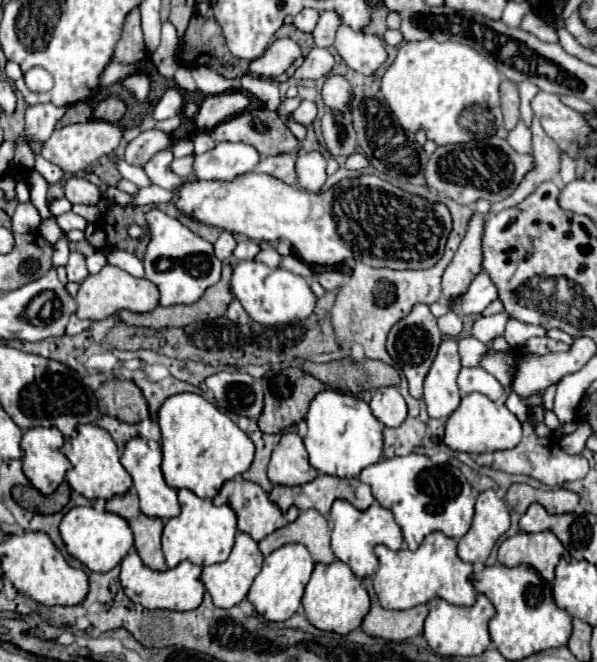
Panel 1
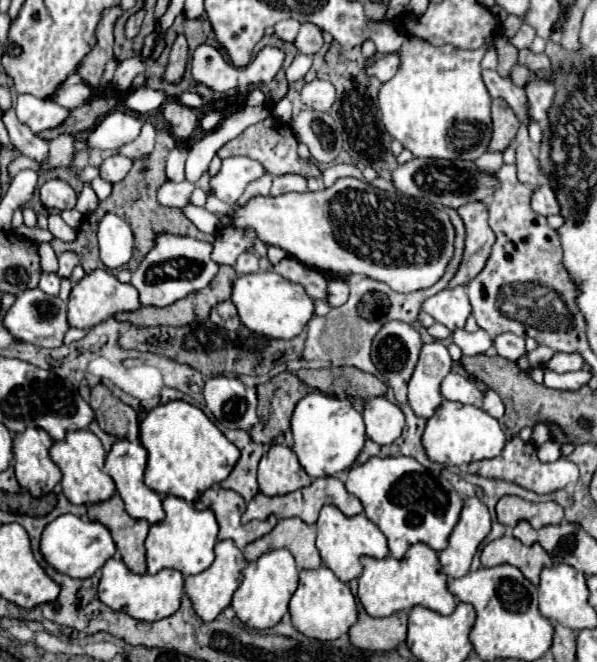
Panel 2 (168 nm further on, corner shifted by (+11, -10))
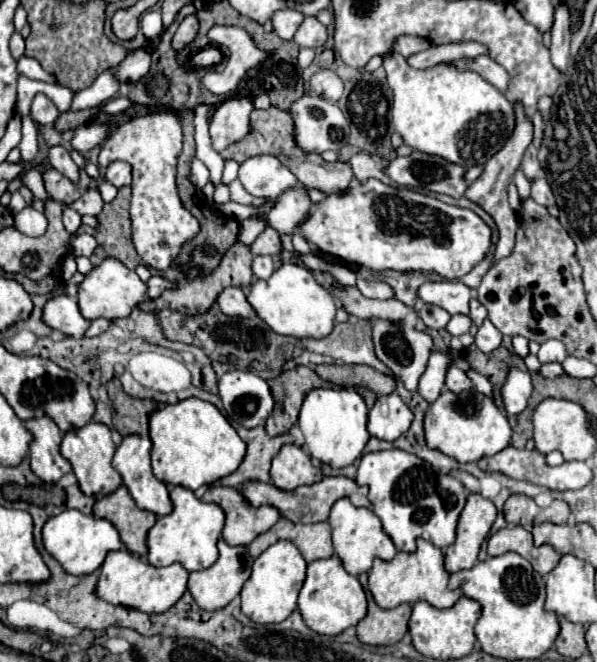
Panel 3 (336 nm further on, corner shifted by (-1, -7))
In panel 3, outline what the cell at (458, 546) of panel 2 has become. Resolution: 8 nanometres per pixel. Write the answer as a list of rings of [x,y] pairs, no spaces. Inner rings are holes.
[[[470,493],[466,507],[458,519],[456,541],[446,549],[448,573],[472,569],[478,563],[480,545],[488,537],[494,519],[496,519],[494,503],[478,493]]]

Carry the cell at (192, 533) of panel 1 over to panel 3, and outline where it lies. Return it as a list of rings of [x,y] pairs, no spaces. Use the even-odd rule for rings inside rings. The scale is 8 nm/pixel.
[[[172,487],[170,499],[174,511],[170,515],[158,517],[156,525],[148,533],[148,561],[154,567],[164,567],[180,563],[186,571],[208,569],[218,561],[216,543],[224,529],[224,511],[216,503],[200,501],[190,489]]]

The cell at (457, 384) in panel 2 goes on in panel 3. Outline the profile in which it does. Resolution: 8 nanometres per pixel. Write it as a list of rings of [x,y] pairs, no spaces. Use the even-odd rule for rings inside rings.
[[[450,367],[448,369],[448,375],[446,375],[446,387],[452,393],[462,393],[464,389],[474,389],[474,383],[466,375],[466,371],[462,371],[458,367]]]

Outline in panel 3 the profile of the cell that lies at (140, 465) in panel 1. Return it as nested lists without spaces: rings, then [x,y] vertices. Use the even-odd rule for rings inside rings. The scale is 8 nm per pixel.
[[[128,435],[128,437],[122,439],[120,447],[116,449],[112,465],[122,475],[122,481],[128,487],[128,491],[132,493],[136,505],[140,509],[144,509],[144,511],[150,511],[150,513],[162,517],[162,515],[168,515],[172,511],[172,501],[168,497],[168,487],[162,481],[158,481],[154,477],[154,473],[152,473],[152,467],[150,467],[150,451],[152,451],[152,441],[150,439],[140,437],[140,435]]]

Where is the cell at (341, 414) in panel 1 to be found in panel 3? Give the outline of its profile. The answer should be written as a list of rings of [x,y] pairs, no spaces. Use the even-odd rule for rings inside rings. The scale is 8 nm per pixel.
[[[314,389],[306,395],[302,409],[300,409],[300,421],[298,421],[304,437],[306,437],[306,449],[310,457],[316,461],[330,465],[332,469],[342,469],[346,465],[352,465],[358,457],[362,457],[362,451],[370,439],[368,433],[368,409],[364,399],[350,389]]]

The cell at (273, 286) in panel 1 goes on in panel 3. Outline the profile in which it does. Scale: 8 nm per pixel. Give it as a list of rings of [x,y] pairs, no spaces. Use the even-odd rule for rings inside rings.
[[[286,263],[272,273],[268,279],[258,279],[248,289],[248,303],[254,307],[258,317],[280,335],[304,337],[326,337],[334,327],[336,303],[334,297],[314,279],[314,275],[296,263]]]

